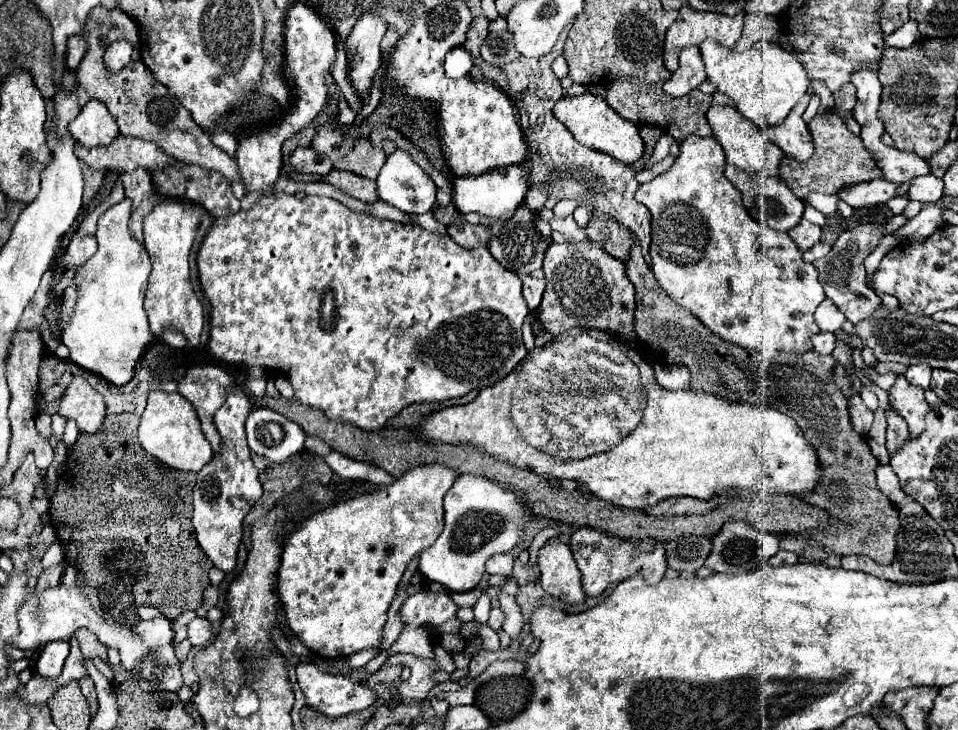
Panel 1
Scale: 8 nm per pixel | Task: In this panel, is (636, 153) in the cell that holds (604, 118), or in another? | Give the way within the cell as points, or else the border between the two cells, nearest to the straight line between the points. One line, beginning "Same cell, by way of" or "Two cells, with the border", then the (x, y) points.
Same cell, by way of (607, 125)

